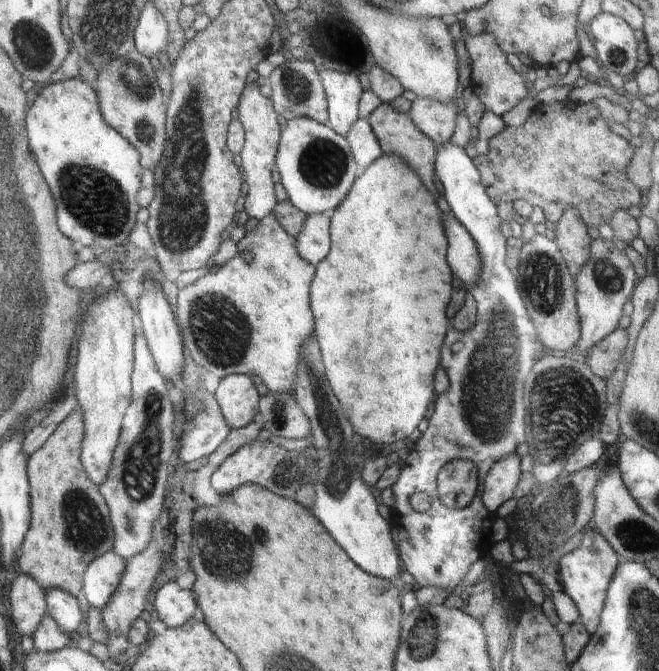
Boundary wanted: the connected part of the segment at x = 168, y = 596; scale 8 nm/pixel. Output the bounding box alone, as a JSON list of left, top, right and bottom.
[155,581,198,628]

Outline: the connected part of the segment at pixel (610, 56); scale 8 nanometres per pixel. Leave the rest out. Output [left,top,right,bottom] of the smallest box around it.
[588,12,642,79]

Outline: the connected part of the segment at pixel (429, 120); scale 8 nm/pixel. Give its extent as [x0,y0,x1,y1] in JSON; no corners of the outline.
[409,97,456,145]

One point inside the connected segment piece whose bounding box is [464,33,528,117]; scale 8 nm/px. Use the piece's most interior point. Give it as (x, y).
(493, 81)

